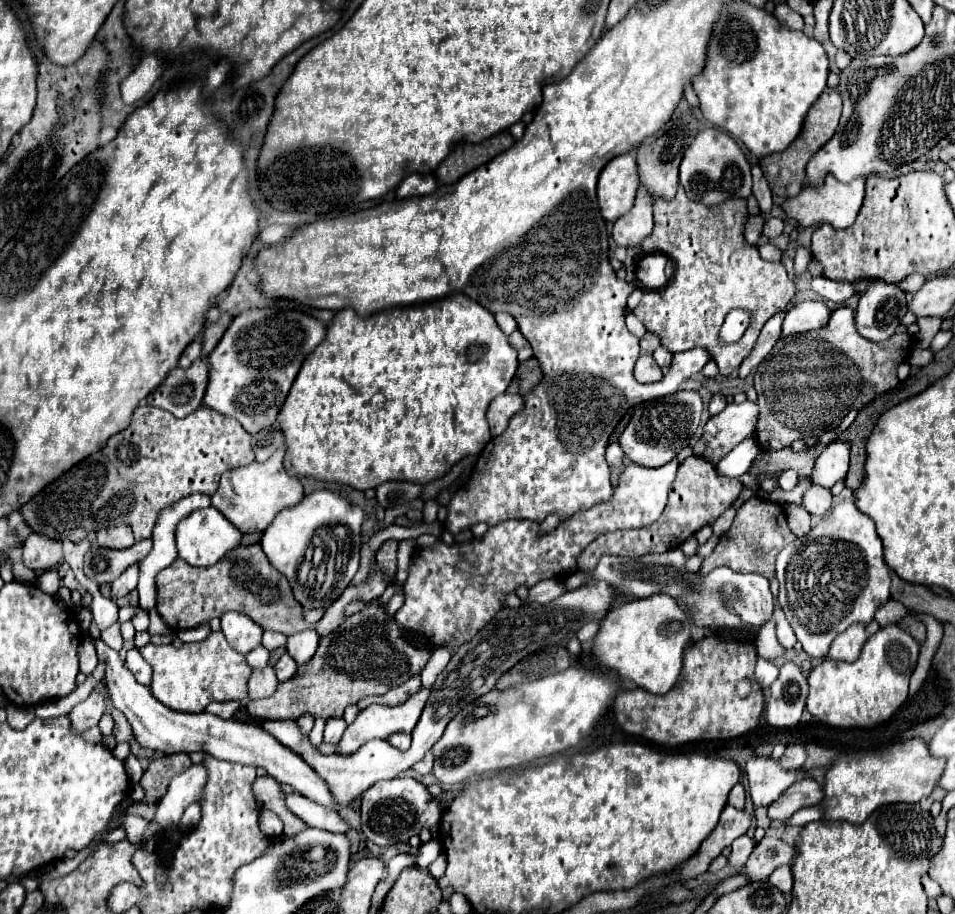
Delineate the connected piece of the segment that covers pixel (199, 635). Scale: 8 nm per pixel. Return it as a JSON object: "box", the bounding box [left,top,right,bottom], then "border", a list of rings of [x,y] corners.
{"box":[177,623,211,643],"border":[[[203,623],[203,627],[195,627],[195,629],[179,631],[177,637],[179,637],[183,643],[189,643],[189,641],[201,641],[201,639],[205,639],[209,633],[211,633],[211,627]]]}

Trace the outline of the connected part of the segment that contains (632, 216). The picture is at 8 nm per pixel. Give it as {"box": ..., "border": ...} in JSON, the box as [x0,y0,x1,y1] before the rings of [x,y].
{"box":[613,185,653,247],"border":[[[641,185],[637,189],[637,199],[633,209],[619,217],[613,225],[613,239],[621,247],[635,247],[639,245],[645,237],[651,235],[653,229],[653,199],[647,195],[647,189]]]}

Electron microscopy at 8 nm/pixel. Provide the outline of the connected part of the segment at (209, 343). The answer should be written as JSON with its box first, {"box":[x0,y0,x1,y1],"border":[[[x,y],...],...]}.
{"box":[203,313,231,359],"border":[[[223,313],[215,325],[205,329],[205,333],[203,333],[203,359],[207,359],[207,355],[217,347],[217,343],[221,341],[223,333],[229,327],[229,323],[231,323],[231,315]]]}

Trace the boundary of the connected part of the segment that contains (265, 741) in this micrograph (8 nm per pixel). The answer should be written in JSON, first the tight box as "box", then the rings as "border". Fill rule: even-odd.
{"box":[95,639,335,807],"border":[[[95,639],[95,649],[97,649],[99,663],[105,665],[103,681],[107,687],[107,695],[109,695],[113,707],[119,709],[127,717],[127,721],[133,729],[133,735],[141,747],[153,749],[153,751],[159,751],[165,755],[203,751],[203,753],[213,755],[215,759],[263,767],[273,779],[277,779],[279,783],[293,785],[293,789],[297,793],[305,795],[307,799],[313,799],[327,807],[335,807],[325,781],[299,755],[295,755],[291,749],[283,747],[275,737],[267,735],[267,731],[263,731],[263,727],[253,725],[253,723],[239,723],[233,719],[221,719],[207,711],[181,713],[181,711],[169,709],[151,695],[149,687],[139,685],[135,681],[131,671],[127,671],[125,663],[119,659],[117,651],[107,647],[101,639]]]}

